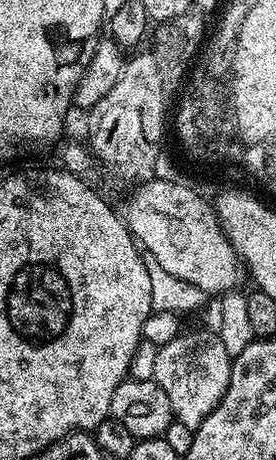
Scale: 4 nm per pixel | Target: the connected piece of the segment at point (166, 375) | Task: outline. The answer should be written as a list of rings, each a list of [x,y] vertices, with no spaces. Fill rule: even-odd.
[[[180,331],[171,342],[157,348],[154,353],[155,365],[150,375],[165,390],[169,398],[171,415],[174,423],[190,428],[199,428],[213,410],[225,398],[225,390],[229,386],[232,358],[225,352],[224,343],[214,331],[187,332]]]

